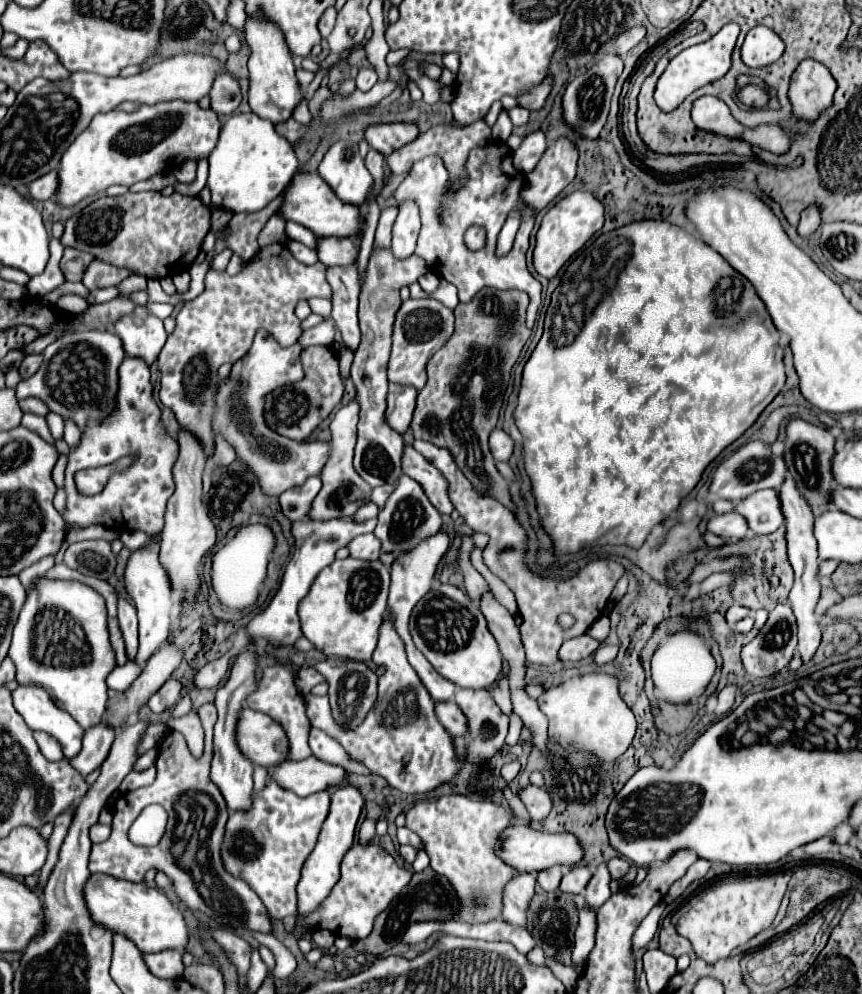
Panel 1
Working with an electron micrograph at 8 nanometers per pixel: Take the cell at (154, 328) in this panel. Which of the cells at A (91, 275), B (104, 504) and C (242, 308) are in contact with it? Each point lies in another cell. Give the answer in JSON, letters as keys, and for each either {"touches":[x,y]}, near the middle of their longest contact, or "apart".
{"A":"apart","B":{"touches":[139,358]},"C":{"touches":[162,349]}}

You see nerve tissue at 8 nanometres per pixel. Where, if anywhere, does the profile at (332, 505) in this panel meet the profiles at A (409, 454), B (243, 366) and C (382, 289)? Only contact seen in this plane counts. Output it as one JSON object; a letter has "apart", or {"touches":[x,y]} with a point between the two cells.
{"A":"apart","B":{"touches":[328,457]},"C":{"touches":[355,446]}}

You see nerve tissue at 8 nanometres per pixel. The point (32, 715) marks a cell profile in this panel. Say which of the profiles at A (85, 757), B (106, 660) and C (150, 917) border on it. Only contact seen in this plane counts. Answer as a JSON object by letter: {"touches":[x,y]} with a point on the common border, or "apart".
{"A":{"touches":[81,746]},"B":{"touches":[55,704]},"C":"apart"}

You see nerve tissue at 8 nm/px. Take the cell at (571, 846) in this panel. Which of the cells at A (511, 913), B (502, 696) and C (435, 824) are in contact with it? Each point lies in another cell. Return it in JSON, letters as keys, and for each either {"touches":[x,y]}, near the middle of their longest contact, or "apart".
{"A":{"touches":[527,872]},"B":"apart","C":{"touches":[498,851]}}

